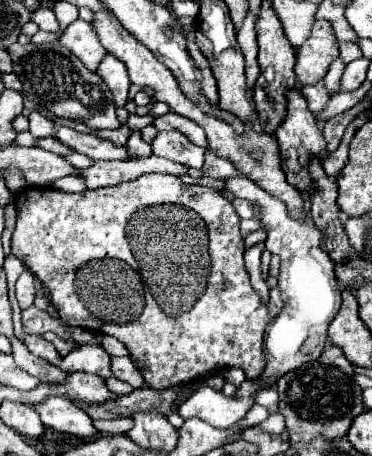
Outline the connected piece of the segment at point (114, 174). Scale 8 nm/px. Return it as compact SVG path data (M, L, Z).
M147 156L147 158L133 158L125 162L95 162L87 170L75 170L75 174L83 174L87 188L105 188L115 186L119 182L135 180L149 172L161 172L161 174L173 174L183 176L188 168L161 156Z

